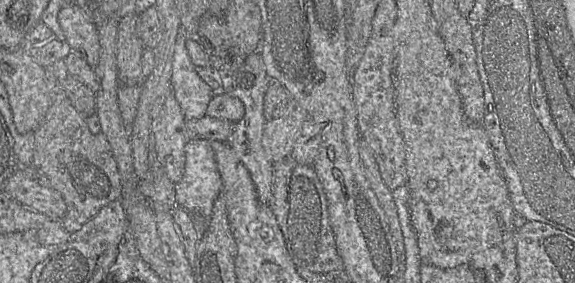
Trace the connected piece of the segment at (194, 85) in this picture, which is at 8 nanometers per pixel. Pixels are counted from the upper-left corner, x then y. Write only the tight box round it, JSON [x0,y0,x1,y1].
[171,22,216,120]

